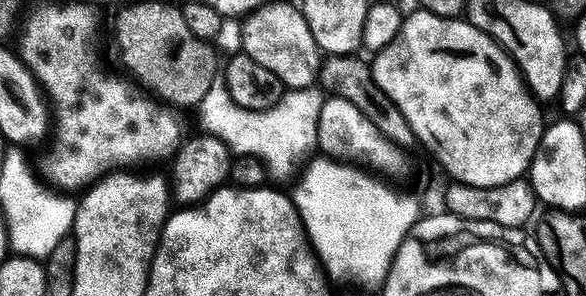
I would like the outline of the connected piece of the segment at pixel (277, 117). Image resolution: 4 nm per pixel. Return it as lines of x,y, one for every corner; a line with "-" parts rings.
217,81
210,85
210,93
202,97
198,112
200,111
200,123
204,126
201,128
207,134
222,140
233,156
249,155
260,159
273,180
291,180
317,150
318,113
322,113
325,98
325,92
319,86
313,85
285,90
284,96
270,109
242,109
242,105
238,105
238,101
230,97
226,85

